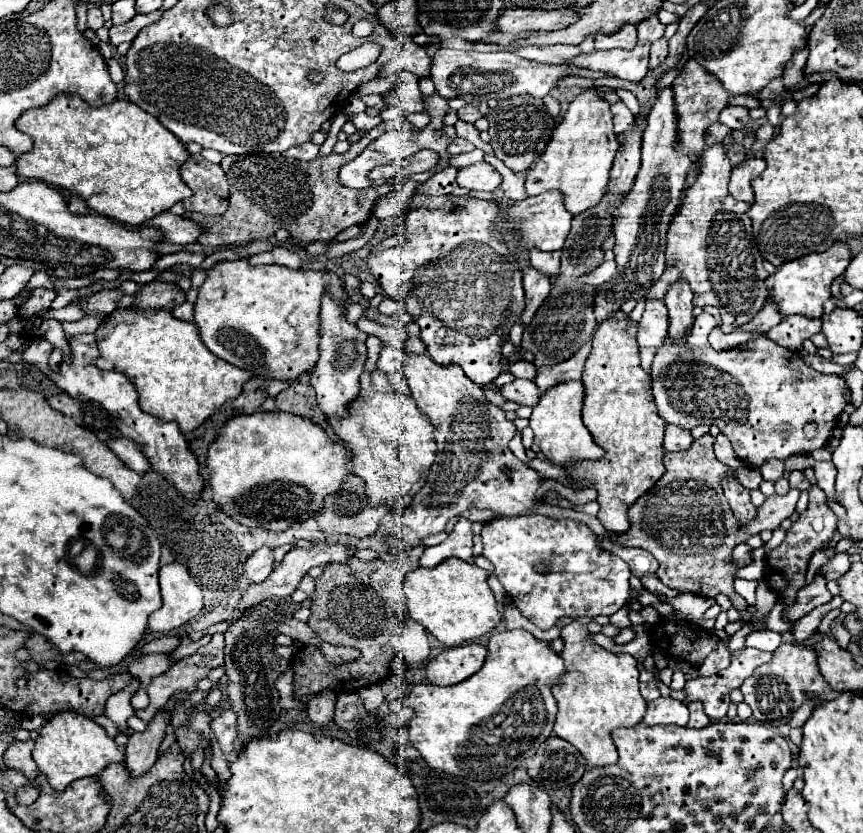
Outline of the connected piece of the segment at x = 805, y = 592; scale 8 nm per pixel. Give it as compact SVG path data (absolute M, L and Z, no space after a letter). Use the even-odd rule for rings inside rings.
M815 576L815 580L809 584L809 586L803 586L799 592L797 592L797 598L793 602L793 606L785 612L785 616L791 620L791 622L797 622L801 620L805 614L809 614L813 608L817 606L823 606L831 600L831 592L827 590L827 580L823 576Z

